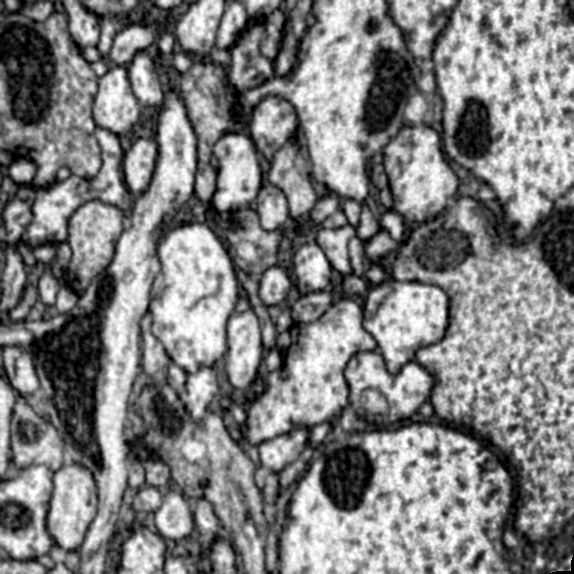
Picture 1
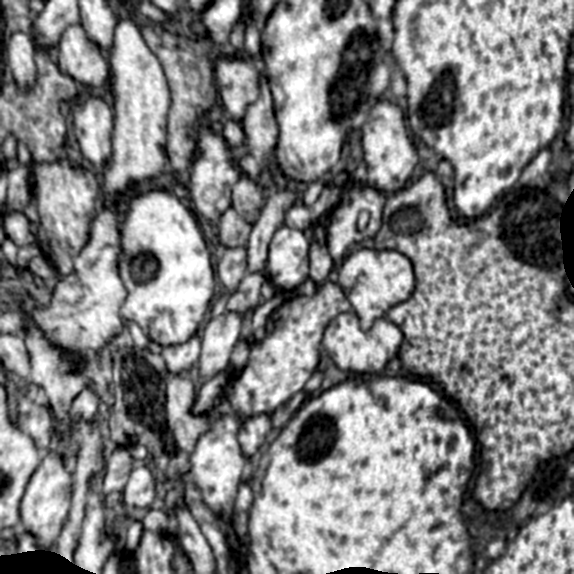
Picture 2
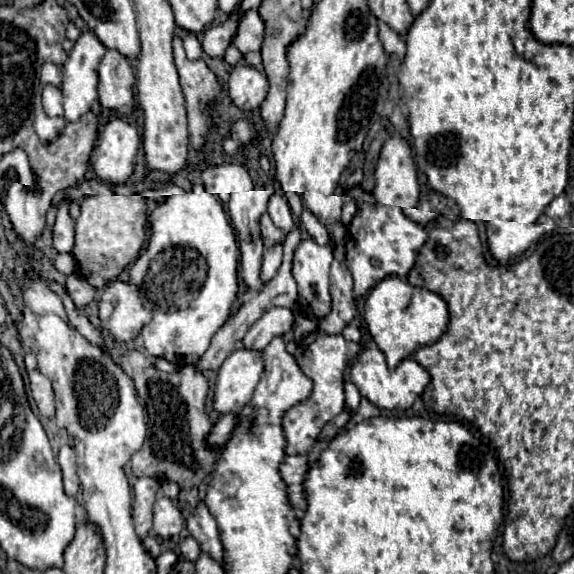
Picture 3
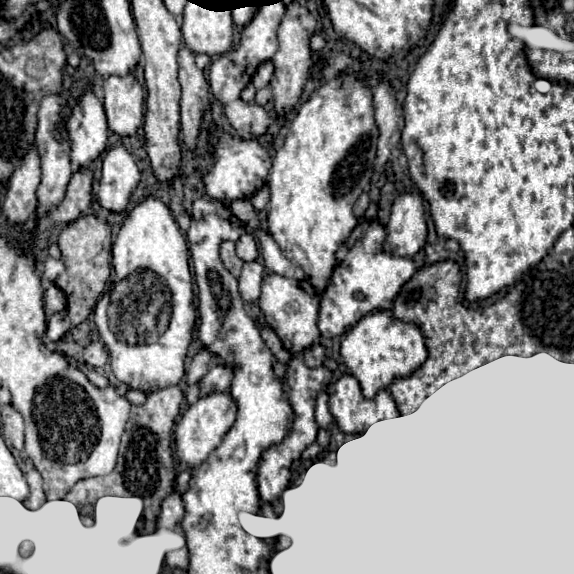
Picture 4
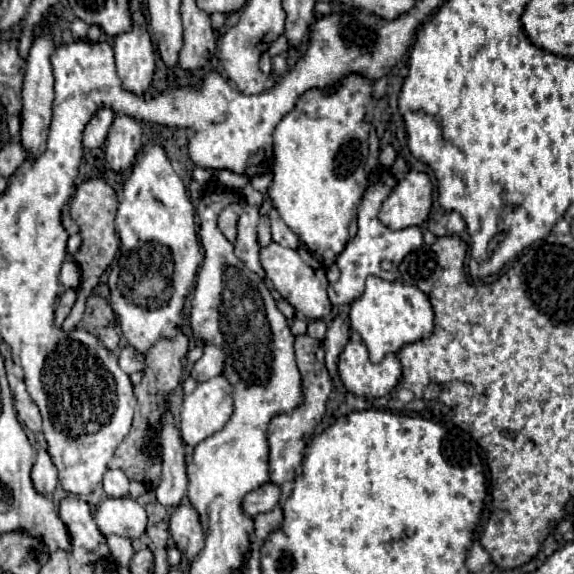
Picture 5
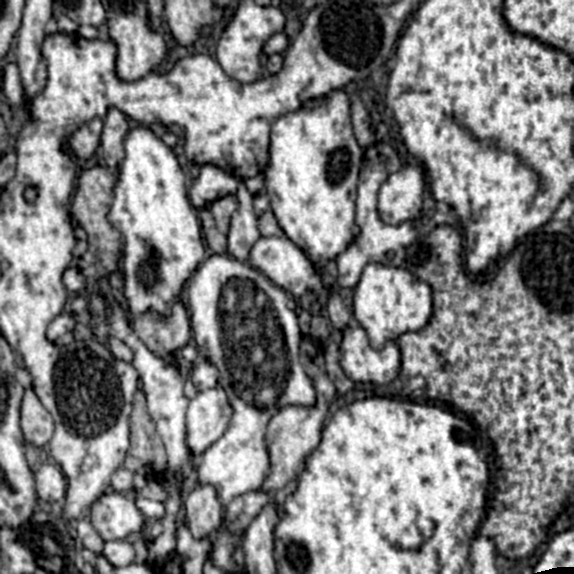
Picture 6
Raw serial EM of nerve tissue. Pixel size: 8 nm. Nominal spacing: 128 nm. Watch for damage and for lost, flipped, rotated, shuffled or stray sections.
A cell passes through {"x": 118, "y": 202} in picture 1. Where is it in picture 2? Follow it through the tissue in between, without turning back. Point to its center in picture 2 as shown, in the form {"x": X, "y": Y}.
{"x": 19, "y": 185}

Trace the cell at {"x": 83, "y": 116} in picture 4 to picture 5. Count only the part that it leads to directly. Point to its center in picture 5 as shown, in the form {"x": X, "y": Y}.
{"x": 95, "y": 134}

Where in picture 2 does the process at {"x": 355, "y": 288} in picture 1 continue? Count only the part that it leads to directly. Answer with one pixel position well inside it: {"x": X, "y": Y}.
{"x": 320, "y": 259}

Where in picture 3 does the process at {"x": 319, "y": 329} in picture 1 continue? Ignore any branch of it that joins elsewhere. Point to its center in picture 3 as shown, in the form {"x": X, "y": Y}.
{"x": 323, "y": 358}

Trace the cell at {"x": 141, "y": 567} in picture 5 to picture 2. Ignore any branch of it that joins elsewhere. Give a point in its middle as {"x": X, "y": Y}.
{"x": 135, "y": 531}

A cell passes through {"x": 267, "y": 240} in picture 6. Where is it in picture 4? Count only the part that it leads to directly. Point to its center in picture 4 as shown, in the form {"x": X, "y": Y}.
{"x": 292, "y": 313}

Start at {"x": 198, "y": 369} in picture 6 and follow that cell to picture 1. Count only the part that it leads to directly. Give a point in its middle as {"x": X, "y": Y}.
{"x": 275, "y": 285}

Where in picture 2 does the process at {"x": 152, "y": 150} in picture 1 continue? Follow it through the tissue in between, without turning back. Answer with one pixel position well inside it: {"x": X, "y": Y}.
{"x": 92, "y": 125}

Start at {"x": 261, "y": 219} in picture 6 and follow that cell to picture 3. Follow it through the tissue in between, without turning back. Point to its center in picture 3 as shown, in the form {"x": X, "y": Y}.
{"x": 318, "y": 232}

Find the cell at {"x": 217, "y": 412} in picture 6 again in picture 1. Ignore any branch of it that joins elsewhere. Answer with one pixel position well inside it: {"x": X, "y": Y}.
{"x": 244, "y": 343}

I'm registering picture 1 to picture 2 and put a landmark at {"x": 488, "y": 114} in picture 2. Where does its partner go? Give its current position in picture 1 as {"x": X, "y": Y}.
{"x": 520, "y": 155}

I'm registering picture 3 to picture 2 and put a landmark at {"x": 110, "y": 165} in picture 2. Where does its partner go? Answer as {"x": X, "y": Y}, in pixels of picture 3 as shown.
{"x": 133, "y": 185}

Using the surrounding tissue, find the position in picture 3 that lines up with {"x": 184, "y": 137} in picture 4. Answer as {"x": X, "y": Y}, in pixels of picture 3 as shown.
{"x": 181, "y": 101}

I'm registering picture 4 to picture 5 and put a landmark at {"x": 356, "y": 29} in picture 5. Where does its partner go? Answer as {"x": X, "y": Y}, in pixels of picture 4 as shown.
{"x": 349, "y": 62}

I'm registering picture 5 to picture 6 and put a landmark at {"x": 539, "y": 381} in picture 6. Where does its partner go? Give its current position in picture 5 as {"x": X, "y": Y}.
{"x": 532, "y": 399}

